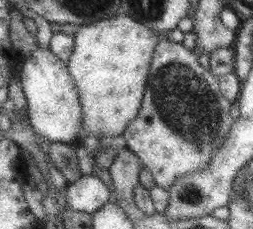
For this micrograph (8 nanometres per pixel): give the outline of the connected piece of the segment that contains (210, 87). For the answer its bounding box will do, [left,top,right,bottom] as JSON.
[120,37,235,213]

